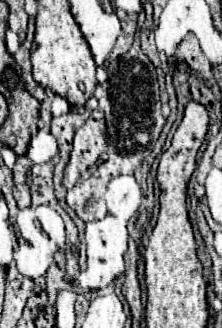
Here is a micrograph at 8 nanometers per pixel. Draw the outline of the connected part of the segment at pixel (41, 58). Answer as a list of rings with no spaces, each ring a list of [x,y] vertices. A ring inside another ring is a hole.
[[[35,34],[35,50],[31,50],[33,78],[43,86],[53,90],[55,94],[65,96],[75,108],[83,108],[83,104],[93,96],[95,90],[95,60],[91,58],[91,50],[83,36],[73,34]]]

